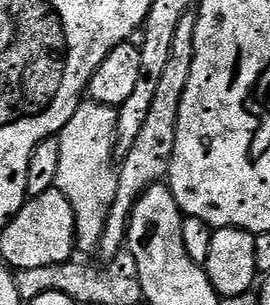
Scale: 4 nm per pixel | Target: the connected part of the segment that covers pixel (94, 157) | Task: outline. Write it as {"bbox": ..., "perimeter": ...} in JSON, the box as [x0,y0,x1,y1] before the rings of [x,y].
{"bbox":[56,99,117,253],"perimeter":[[[92,99],[82,100],[81,106],[61,128],[59,143],[59,175],[56,188],[67,195],[71,211],[75,211],[77,249],[89,253],[100,246],[107,215],[115,203],[117,169],[113,144],[117,142],[117,109]]]}

